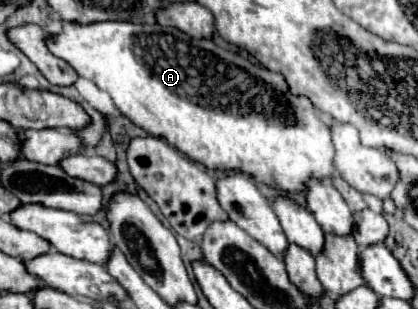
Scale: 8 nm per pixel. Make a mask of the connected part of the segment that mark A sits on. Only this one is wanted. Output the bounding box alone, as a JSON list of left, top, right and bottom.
[48,21,334,195]

